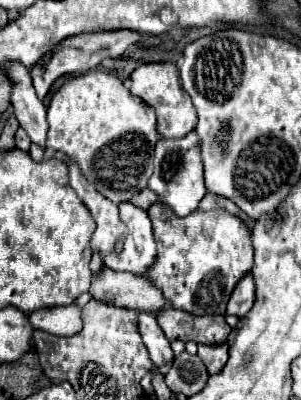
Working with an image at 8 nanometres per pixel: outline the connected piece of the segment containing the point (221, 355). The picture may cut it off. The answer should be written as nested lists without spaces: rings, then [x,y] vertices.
[[[199,345],[199,351],[197,355],[203,359],[203,363],[207,365],[207,371],[209,375],[215,375],[223,369],[223,365],[227,363],[227,345]]]

